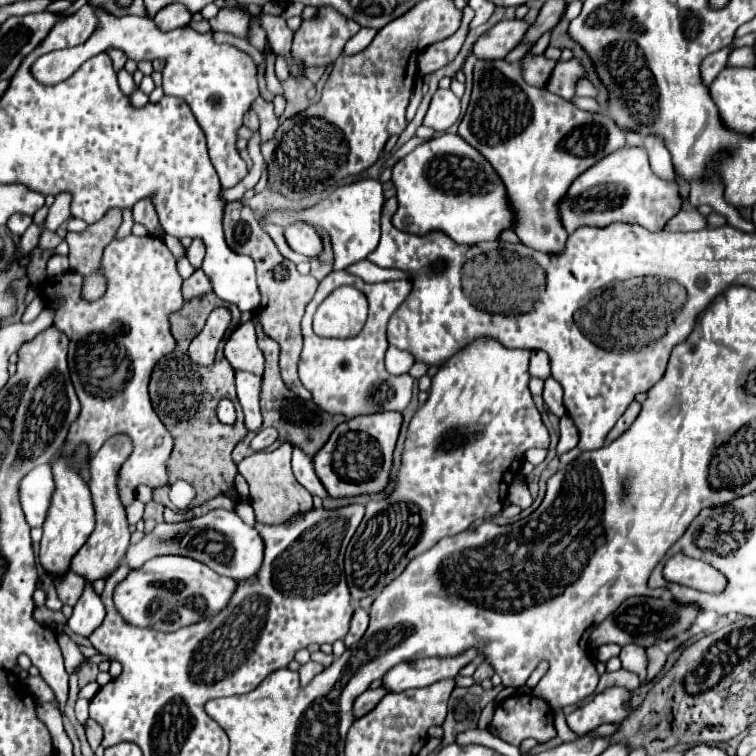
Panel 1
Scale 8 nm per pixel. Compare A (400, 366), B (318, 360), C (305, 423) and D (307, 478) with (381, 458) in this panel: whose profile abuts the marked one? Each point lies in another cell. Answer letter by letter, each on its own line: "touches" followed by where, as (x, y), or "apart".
A: apart
B: touches (374, 412)
C: touches (328, 438)
D: touches (319, 478)

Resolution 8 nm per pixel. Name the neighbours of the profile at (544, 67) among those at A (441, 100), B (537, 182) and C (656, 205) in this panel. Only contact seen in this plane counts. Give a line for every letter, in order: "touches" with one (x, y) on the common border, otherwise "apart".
A: apart
B: touches (524, 79)
C: apart

